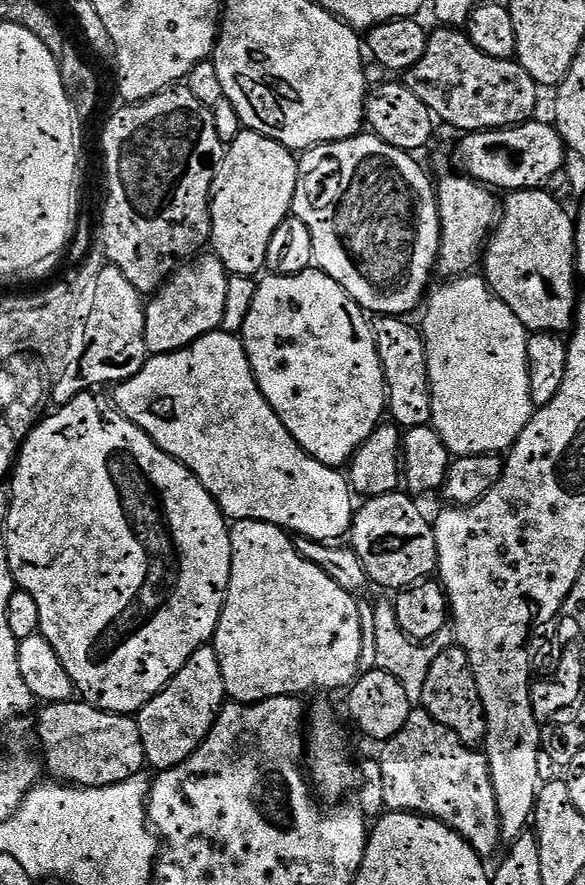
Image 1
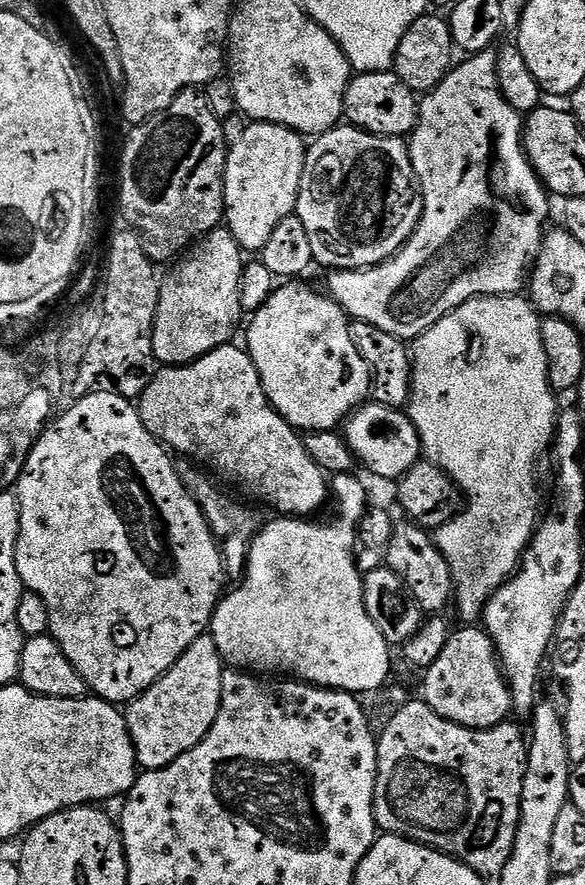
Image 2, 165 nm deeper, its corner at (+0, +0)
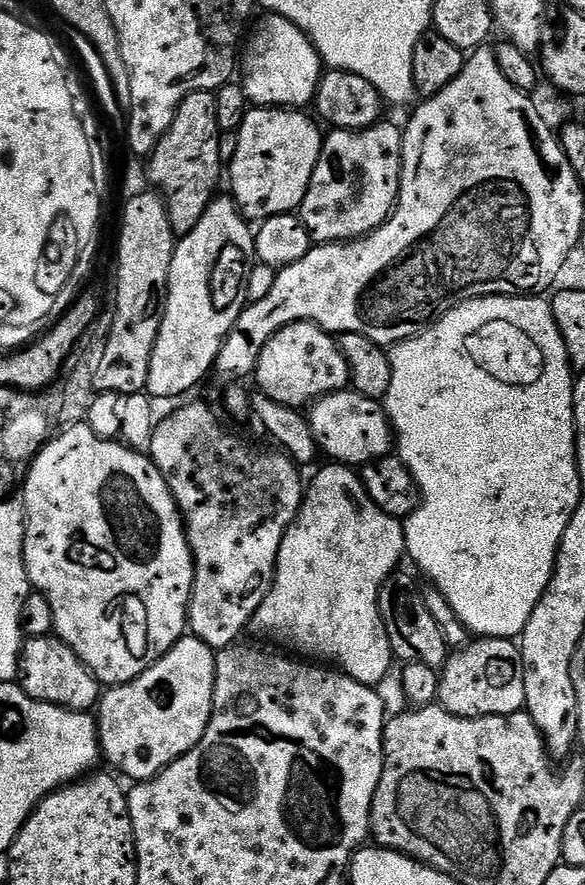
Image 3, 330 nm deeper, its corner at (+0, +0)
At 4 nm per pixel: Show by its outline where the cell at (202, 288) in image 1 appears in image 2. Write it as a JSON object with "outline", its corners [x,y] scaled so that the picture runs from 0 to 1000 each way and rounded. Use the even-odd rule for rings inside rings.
{"outline":[[[378,255],[347,268],[299,299],[303,303],[287,313],[284,311],[279,313],[274,322],[274,340],[267,351],[267,367],[263,368],[263,400],[275,412],[325,411],[359,395],[376,393],[398,383],[397,379],[403,375],[403,365],[409,364],[410,357],[414,358],[410,320],[419,297],[419,286],[400,269],[400,264],[393,264],[388,256]]]}

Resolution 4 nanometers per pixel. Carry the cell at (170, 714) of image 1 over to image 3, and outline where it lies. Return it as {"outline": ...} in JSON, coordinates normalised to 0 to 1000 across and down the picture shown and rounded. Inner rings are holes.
{"outline":[[[332,718],[309,719],[275,746],[256,751],[236,766],[229,766],[221,773],[186,776],[173,785],[168,797],[171,809],[166,808],[162,815],[171,828],[176,858],[185,858],[207,878],[221,877],[226,884],[262,881],[279,868],[289,868],[306,854],[316,854],[340,838],[345,829],[352,829],[366,803],[362,794],[368,774],[369,737]]]}

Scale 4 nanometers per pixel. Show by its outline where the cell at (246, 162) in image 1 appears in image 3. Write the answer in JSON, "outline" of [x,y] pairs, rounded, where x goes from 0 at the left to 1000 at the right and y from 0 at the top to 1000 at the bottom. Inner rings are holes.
{"outline":[[[426,121],[414,142],[403,149],[407,169],[393,182],[393,221],[403,227],[419,249],[450,251],[465,244],[504,241],[523,224],[550,162],[549,141],[523,128],[503,122]]]}

